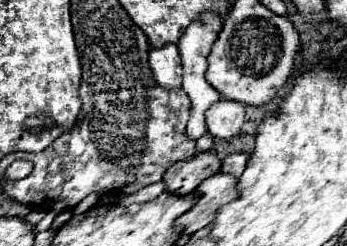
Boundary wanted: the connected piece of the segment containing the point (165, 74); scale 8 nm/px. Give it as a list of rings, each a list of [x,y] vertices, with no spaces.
[[[166,44],[150,52],[150,68],[158,86],[174,90],[182,86],[182,62],[176,44]]]

